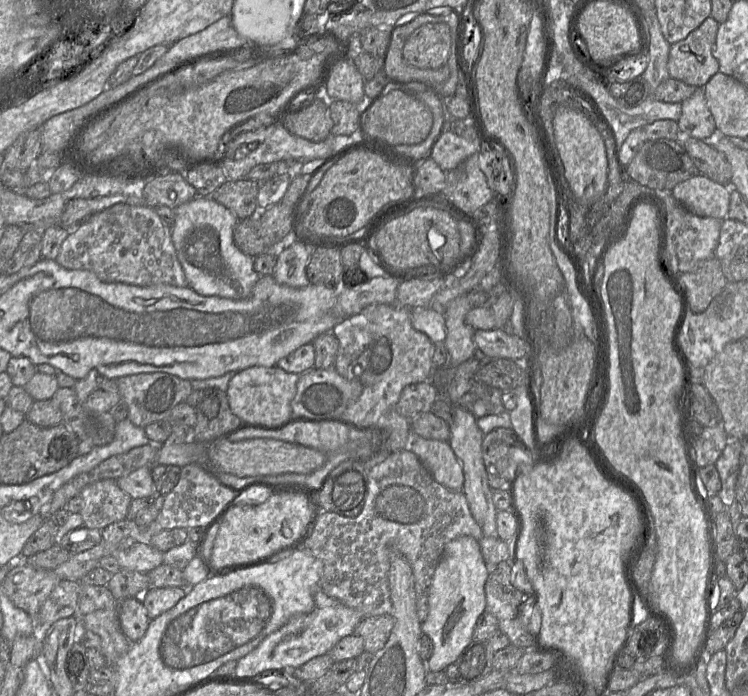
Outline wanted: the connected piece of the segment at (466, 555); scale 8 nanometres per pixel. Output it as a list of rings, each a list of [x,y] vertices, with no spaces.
[[[462,536],[445,545],[428,590],[428,615],[421,623],[422,633],[427,635],[433,643],[433,653],[426,663],[427,671],[444,671],[472,642],[476,622],[486,610],[485,583],[488,576],[479,541],[471,536]]]

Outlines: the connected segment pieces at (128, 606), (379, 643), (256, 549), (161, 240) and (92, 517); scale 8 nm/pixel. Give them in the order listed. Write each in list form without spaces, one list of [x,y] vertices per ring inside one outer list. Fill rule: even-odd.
[[[130,597],[118,601],[117,610],[121,629],[131,642],[140,640],[146,633],[150,618],[141,597]]]
[[[390,614],[364,617],[353,634],[364,639],[364,651],[375,654],[385,646],[394,624]]]
[[[298,493],[271,495],[261,504],[235,506],[220,524],[213,548],[210,550],[208,568],[216,572],[244,564],[291,543],[304,531],[311,516],[312,507],[309,500]]]
[[[119,203],[89,216],[62,243],[56,261],[69,270],[89,270],[108,283],[188,287],[172,242],[171,227],[146,204]]]
[[[103,479],[89,484],[83,488],[79,495],[83,500],[83,507],[79,513],[83,518],[84,526],[99,530],[127,518],[132,501],[131,496],[118,486],[115,479]]]

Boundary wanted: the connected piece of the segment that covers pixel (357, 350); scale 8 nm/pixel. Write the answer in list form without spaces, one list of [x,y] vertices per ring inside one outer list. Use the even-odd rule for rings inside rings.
[[[373,304],[364,310],[362,310],[359,314],[351,316],[343,321],[339,322],[334,326],[332,329],[333,334],[339,340],[339,349],[336,356],[336,360],[334,363],[334,369],[340,374],[342,377],[348,380],[358,380],[362,386],[363,390],[360,397],[351,405],[349,405],[340,415],[339,418],[332,418],[332,419],[340,419],[343,422],[349,423],[359,428],[367,428],[368,426],[377,424],[380,417],[387,412],[389,409],[395,407],[396,403],[400,398],[400,394],[402,390],[409,384],[418,383],[430,380],[434,374],[434,365],[433,365],[433,352],[434,352],[434,343],[429,339],[427,335],[424,333],[417,331],[411,323],[411,308],[406,308],[400,306],[399,304]]]

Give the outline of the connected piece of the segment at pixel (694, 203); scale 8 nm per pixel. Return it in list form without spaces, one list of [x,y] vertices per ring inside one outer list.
[[[703,174],[678,183],[671,194],[695,215],[720,220],[728,216],[731,187],[717,183]]]

